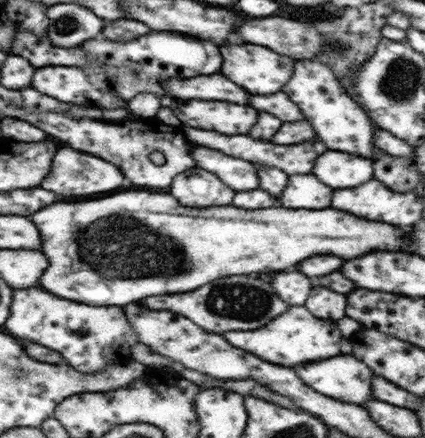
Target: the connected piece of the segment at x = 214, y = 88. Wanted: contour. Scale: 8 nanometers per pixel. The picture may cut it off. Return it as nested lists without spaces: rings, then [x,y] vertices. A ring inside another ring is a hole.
[[[222,74],[214,76],[198,76],[194,80],[162,80],[166,84],[166,94],[182,100],[194,100],[194,98],[206,98],[206,100],[230,100],[234,104],[246,104],[248,94],[224,78]]]

